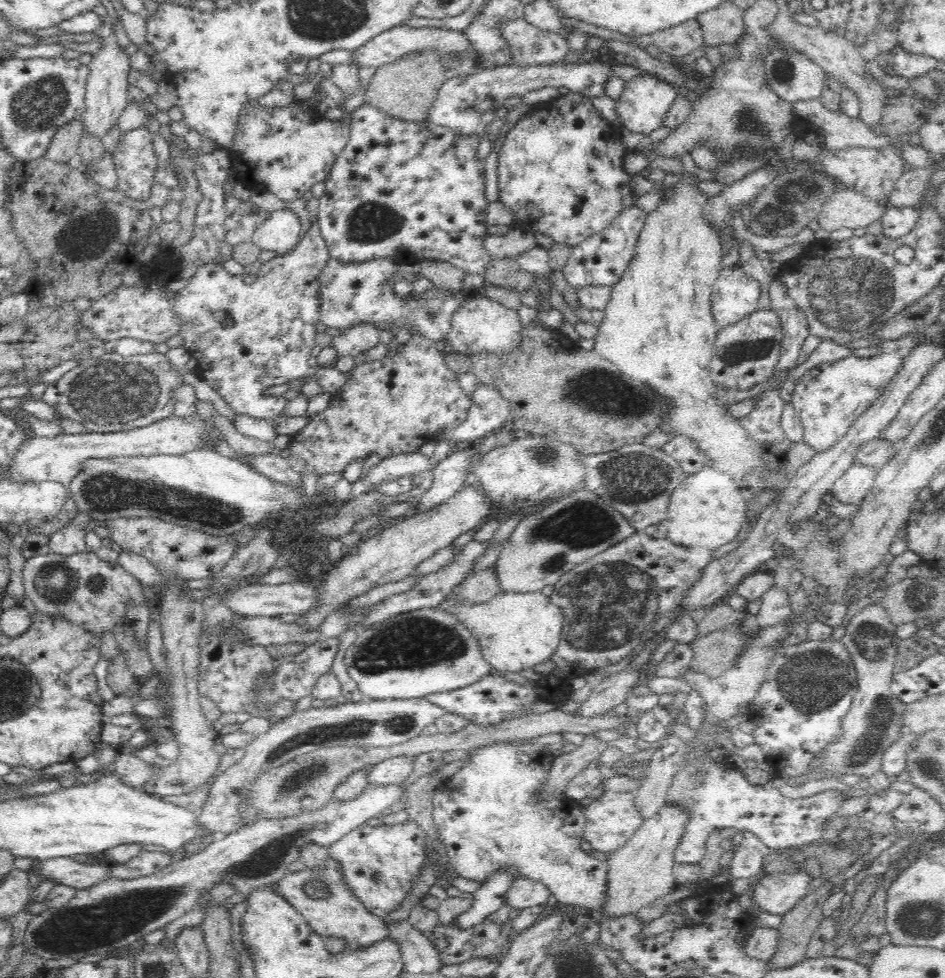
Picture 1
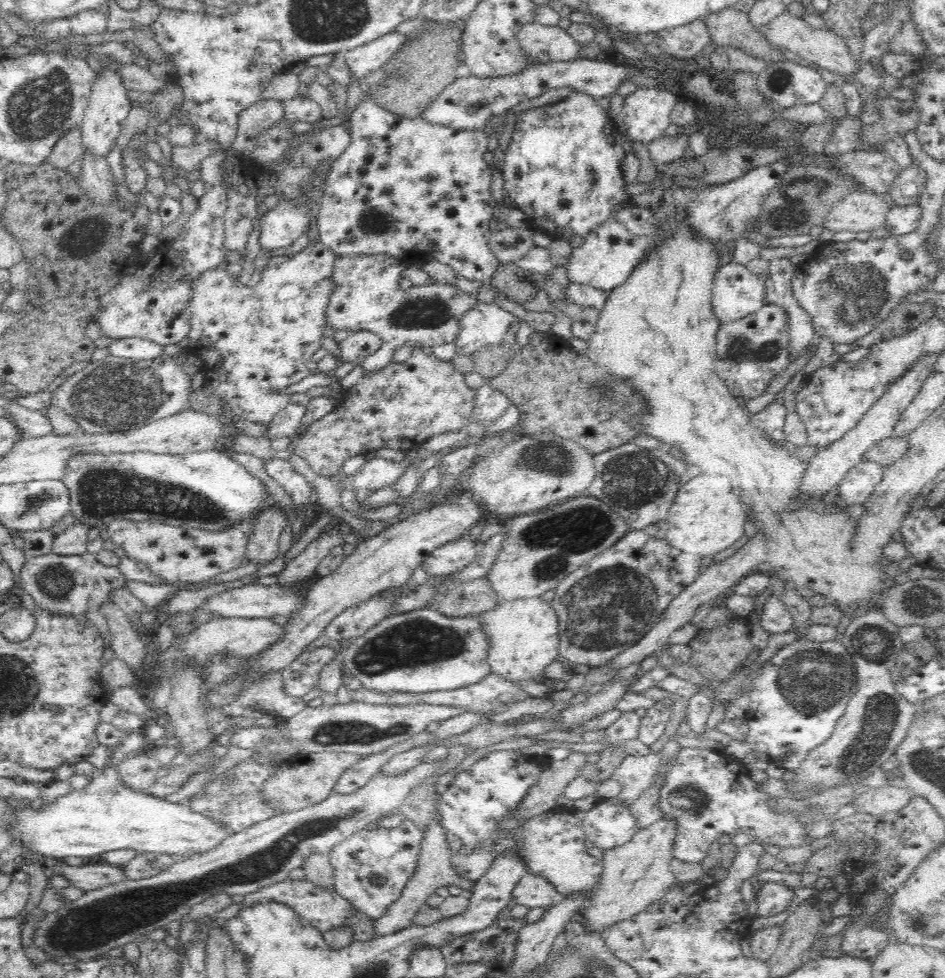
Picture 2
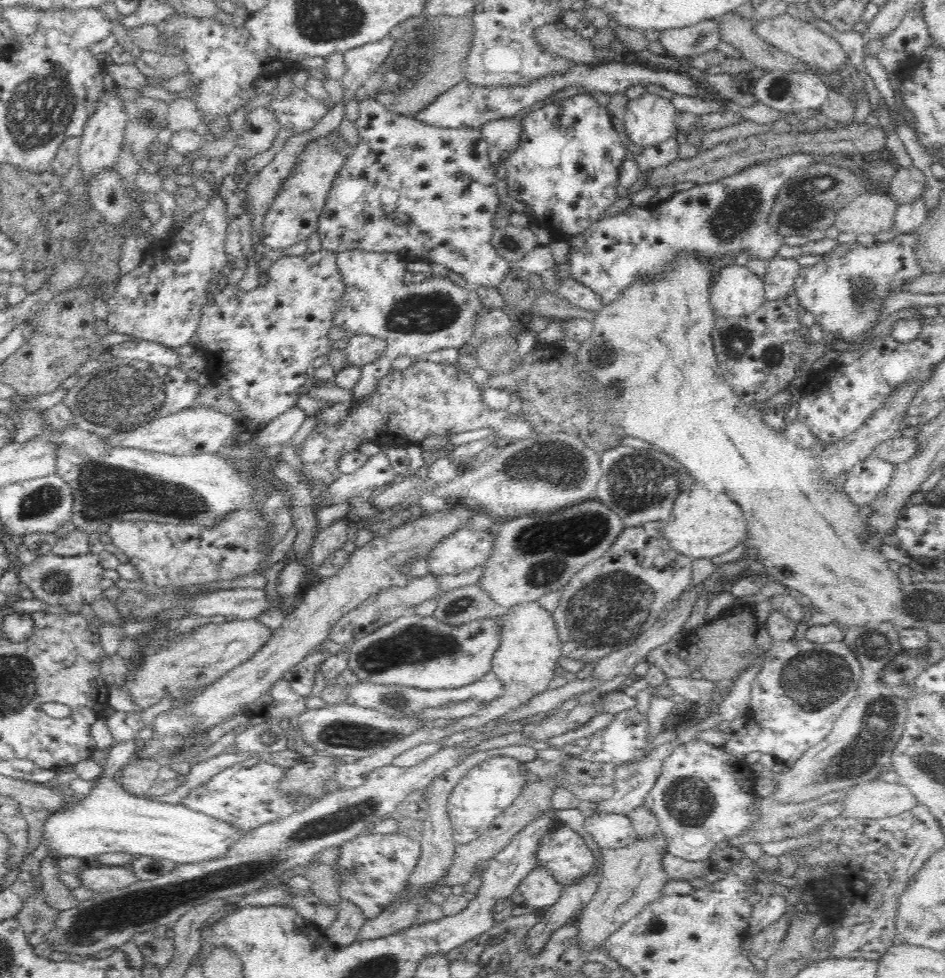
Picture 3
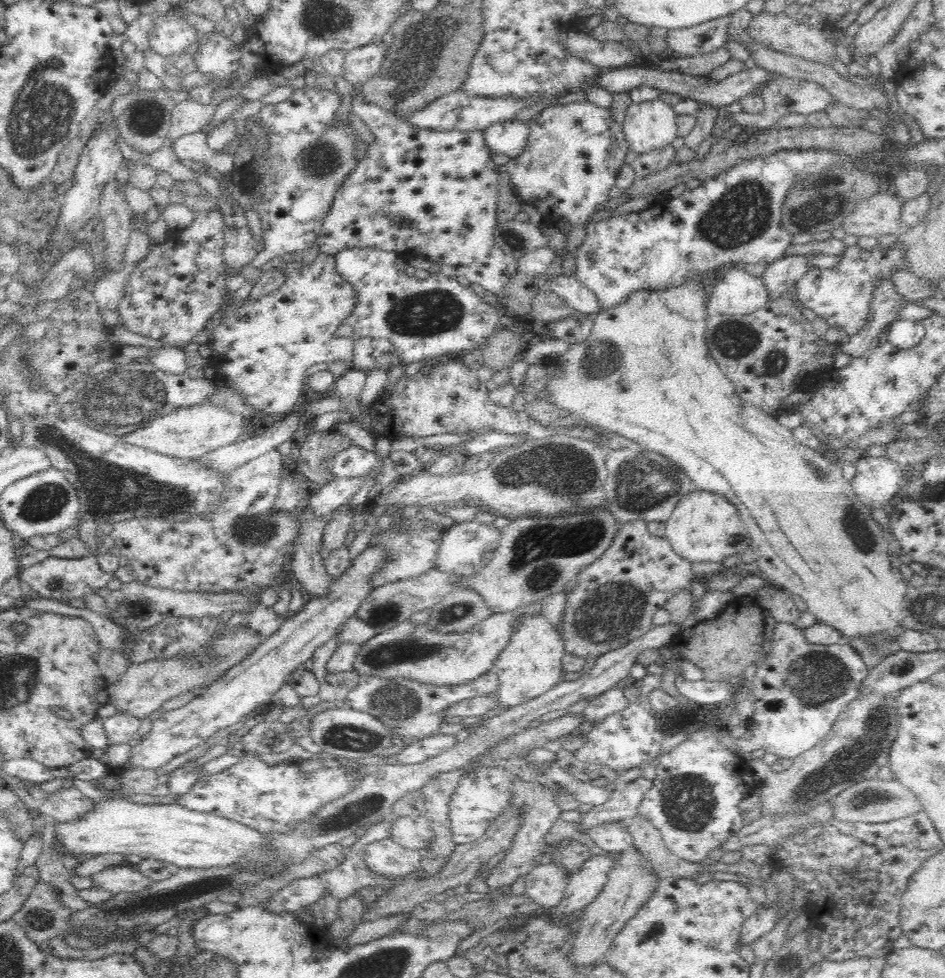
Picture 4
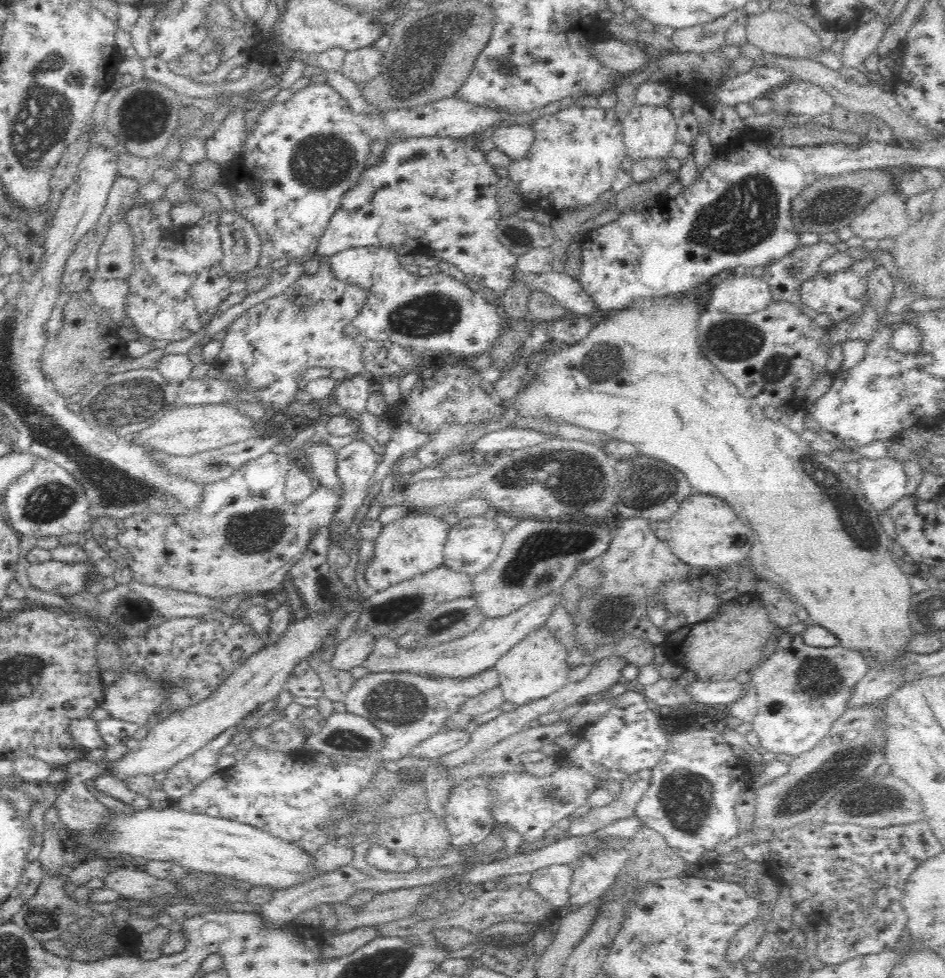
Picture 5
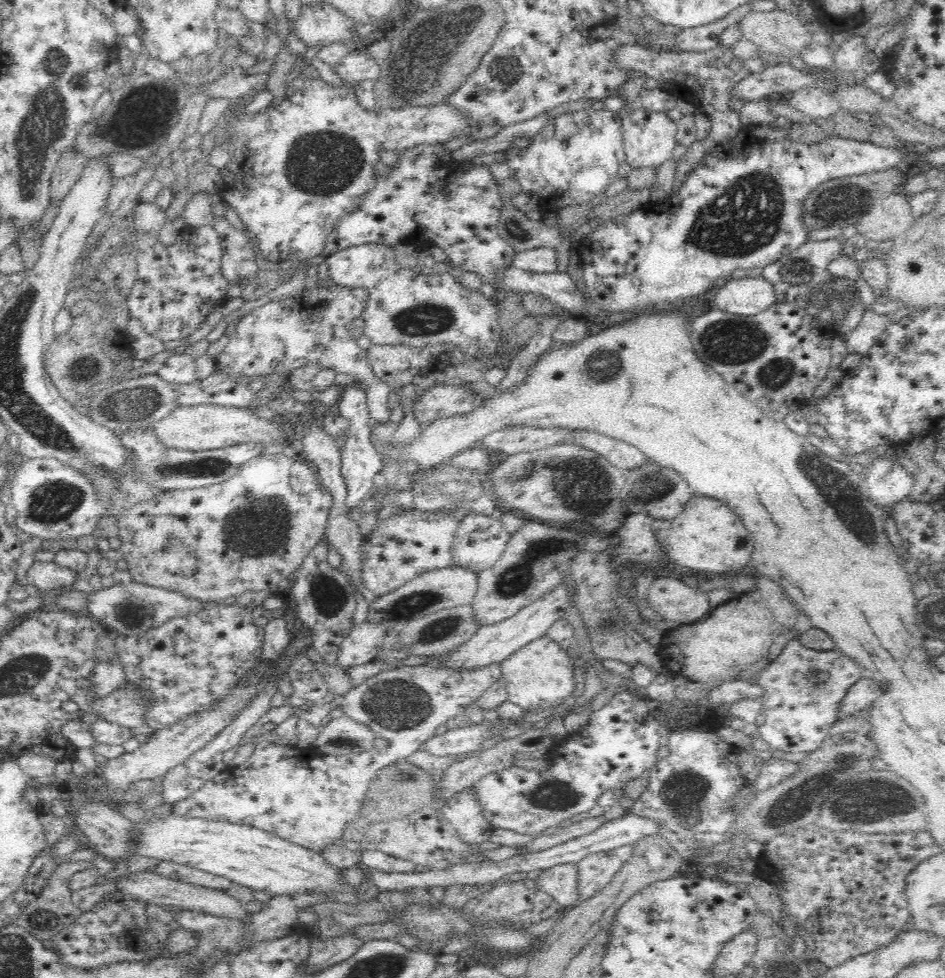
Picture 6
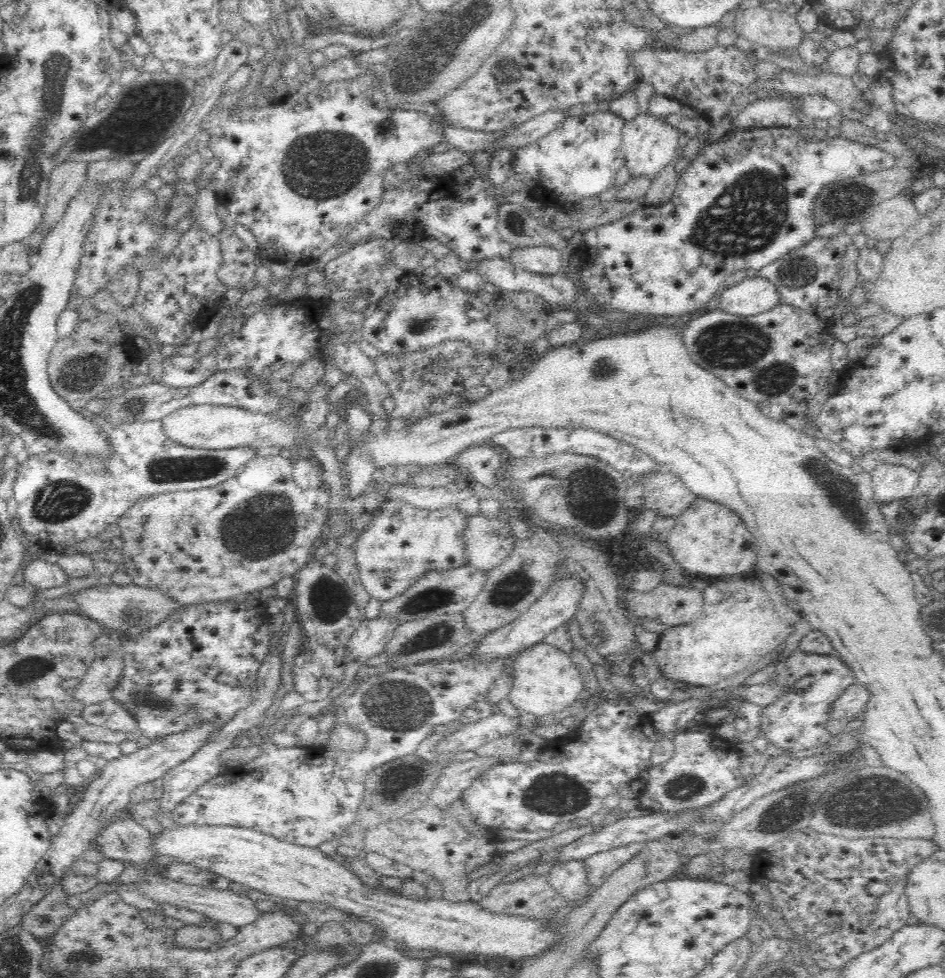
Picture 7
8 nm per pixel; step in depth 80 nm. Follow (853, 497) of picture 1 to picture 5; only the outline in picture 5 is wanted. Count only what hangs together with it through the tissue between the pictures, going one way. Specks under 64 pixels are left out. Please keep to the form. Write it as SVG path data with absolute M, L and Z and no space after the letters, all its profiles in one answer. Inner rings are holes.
M887 456L877 459L860 457L858 461L861 494L875 510L886 513L898 499L908 496L902 462Z

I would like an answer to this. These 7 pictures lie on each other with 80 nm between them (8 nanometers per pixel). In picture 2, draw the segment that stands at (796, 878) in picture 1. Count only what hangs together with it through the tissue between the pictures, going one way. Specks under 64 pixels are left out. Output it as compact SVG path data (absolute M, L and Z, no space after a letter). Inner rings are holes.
M764 882L764 886L755 894L755 900L758 904L756 916L768 918L784 912L786 907L794 899L794 893L785 885L774 882Z

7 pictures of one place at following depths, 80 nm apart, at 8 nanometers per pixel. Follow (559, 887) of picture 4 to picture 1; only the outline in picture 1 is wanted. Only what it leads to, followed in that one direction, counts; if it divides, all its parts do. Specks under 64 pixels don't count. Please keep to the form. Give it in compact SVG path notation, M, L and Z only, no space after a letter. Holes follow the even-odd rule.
M518 877L504 894L504 904L522 910L530 908L530 906L545 904L550 898L550 894L551 892L544 883L526 877Z

